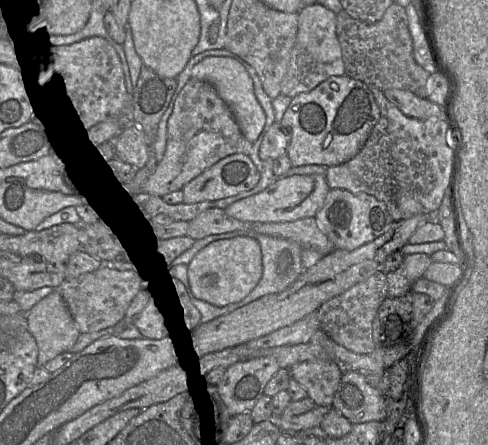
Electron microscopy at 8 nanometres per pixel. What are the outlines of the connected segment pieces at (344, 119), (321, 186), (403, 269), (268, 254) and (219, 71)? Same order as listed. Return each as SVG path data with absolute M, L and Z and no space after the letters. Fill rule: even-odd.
M346 75L331 76L311 91L291 98L280 121L291 132L286 155L292 167L338 166L361 150L379 118L379 106L367 84Z
M324 175L282 176L259 193L236 201L224 210L229 217L244 223L293 222L314 217L322 207L328 191Z
M424 253L406 255L396 271L386 274L386 297L396 298L410 292L413 284L424 277L432 262L431 256Z
M254 233L254 238L257 239L262 253L263 275L260 282L258 283L257 287L240 302L229 304L223 307L218 307L212 303L205 302L206 310L210 310L212 312L212 319L215 320L219 317L233 313L234 311L260 299L265 295L284 291L293 282L295 282L300 274L304 271L302 260L303 248L298 243L290 239L271 237L258 233Z
M212 56L197 63L192 68L191 75L192 79L210 83L215 88L233 113L244 138L252 144L255 143L263 130L265 113L256 99L253 81L244 66L231 57Z

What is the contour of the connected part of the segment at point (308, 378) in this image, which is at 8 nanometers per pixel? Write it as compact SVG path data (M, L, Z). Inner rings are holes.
M307 361L291 367L291 378L302 385L315 405L331 408L342 372L332 361Z

